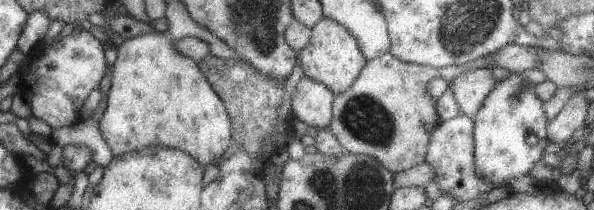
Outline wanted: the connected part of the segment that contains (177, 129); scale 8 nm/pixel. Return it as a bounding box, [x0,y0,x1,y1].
[98,32,230,171]

